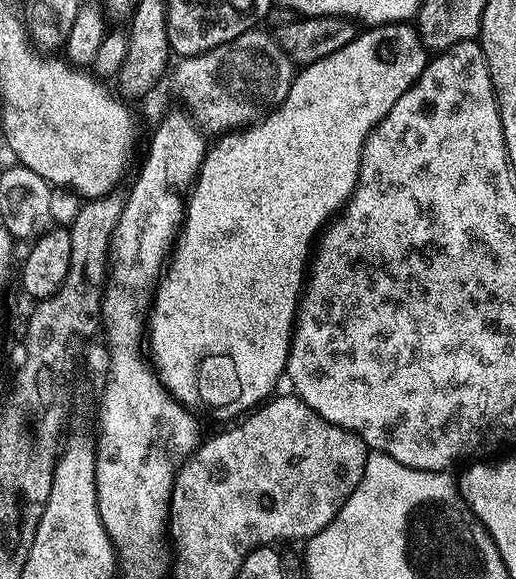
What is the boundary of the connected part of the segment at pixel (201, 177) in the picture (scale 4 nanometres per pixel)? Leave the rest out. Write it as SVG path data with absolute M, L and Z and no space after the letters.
M395 24L363 29L352 40L352 44L344 44L344 48L332 52L332 56L324 56L324 60L316 60L311 66L301 67L294 75L288 96L265 117L245 128L223 133L219 137L222 139L215 146L213 143L207 149L202 169L198 171L198 177L189 191L188 201L184 206L180 233L172 246L168 265L156 283L156 289L152 294L152 305L148 310L148 354L150 346L150 354L154 357L152 366L158 380L175 401L194 412L198 412L198 409L203 406L204 409L211 410L218 418L234 420L261 406L277 391L274 389L277 388L278 381L283 381L286 373L290 342L296 327L304 287L308 282L308 267L312 262L312 251L315 249L316 239L323 233L327 223L345 207L350 200L350 195L354 193L358 184L362 149L366 138L378 127L380 120L384 120L384 116L392 112L392 104L396 104L396 100L400 100L400 96L404 96L404 92L412 88L412 84L424 72L427 61L428 51L422 45L422 38L413 25Z

